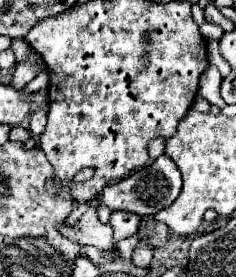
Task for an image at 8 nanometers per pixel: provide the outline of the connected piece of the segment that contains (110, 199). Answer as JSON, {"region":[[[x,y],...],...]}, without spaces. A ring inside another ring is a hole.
{"region":[[[161,155],[159,159],[155,159],[153,163],[149,163],[143,169],[135,171],[127,179],[121,179],[121,181],[105,187],[105,191],[99,199],[93,199],[89,203],[75,203],[73,213],[67,217],[67,223],[77,223],[81,219],[81,215],[89,207],[95,207],[95,205],[107,205],[111,211],[131,211],[131,213],[137,213],[137,215],[143,215],[143,217],[145,215],[155,215],[157,211],[171,205],[177,199],[179,191],[181,191],[181,173],[179,173],[177,165],[167,155]]]}

